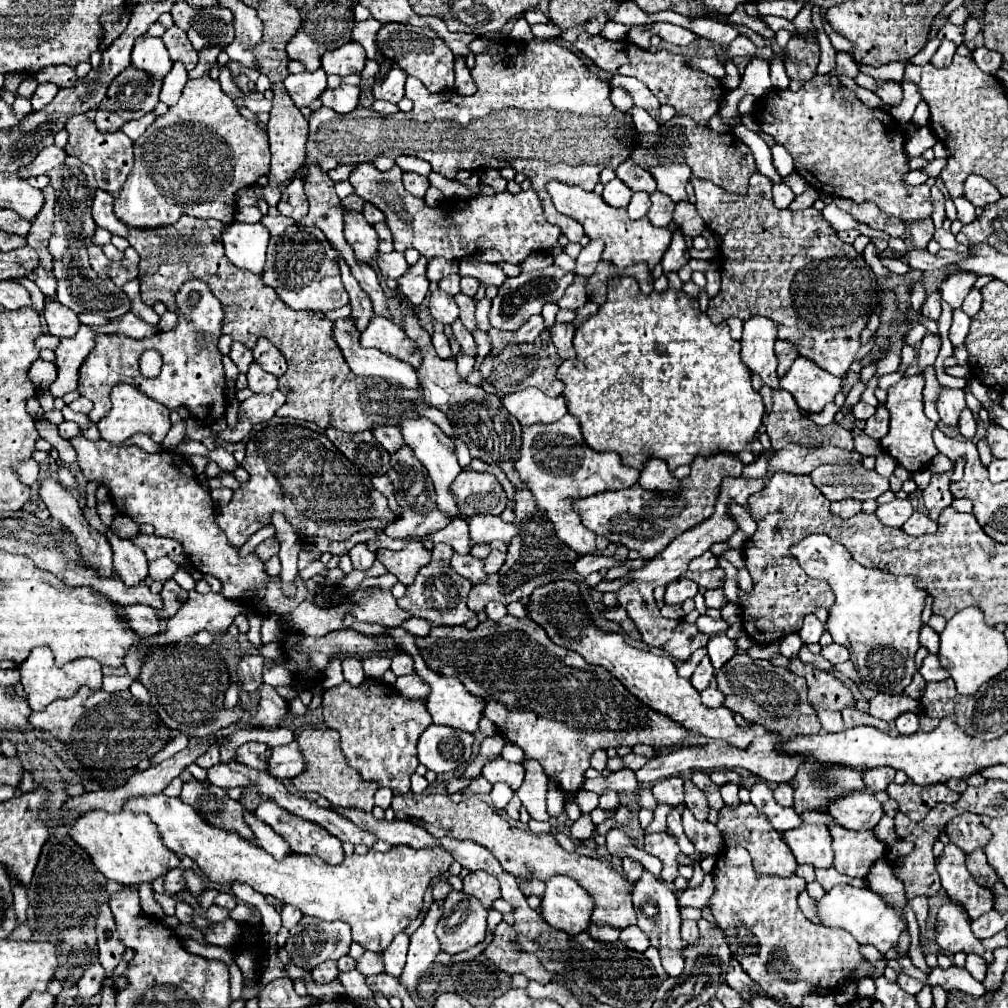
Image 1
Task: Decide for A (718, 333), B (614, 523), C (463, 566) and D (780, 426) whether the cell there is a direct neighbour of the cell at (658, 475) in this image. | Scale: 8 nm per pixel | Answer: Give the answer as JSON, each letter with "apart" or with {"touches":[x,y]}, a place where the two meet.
{"A":{"touches":[656,458]},"B":{"touches":[659,490]},"C":"apart","D":"apart"}

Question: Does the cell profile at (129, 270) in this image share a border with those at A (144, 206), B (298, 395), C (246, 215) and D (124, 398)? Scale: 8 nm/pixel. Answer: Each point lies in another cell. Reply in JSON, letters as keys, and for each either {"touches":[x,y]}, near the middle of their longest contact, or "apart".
{"A":"apart","B":{"touches":[138,261]},"C":"apart","D":"apart"}

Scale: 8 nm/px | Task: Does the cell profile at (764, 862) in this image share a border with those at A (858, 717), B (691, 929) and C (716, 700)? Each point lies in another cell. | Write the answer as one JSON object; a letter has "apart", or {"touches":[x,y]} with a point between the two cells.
{"A":"apart","B":"apart","C":"apart"}

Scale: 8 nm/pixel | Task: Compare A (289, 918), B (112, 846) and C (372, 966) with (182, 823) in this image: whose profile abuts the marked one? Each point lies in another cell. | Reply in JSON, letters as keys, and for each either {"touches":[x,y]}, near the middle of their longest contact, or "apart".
{"A":{"touches":[295,906]},"B":{"touches":[156,829]},"C":{"touches":[374,951]}}

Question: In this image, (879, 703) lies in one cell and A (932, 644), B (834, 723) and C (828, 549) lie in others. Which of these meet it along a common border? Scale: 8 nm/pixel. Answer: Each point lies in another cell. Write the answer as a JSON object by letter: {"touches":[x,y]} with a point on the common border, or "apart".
{"A":"apart","B":"apart","C":{"touches":[890,693]}}

